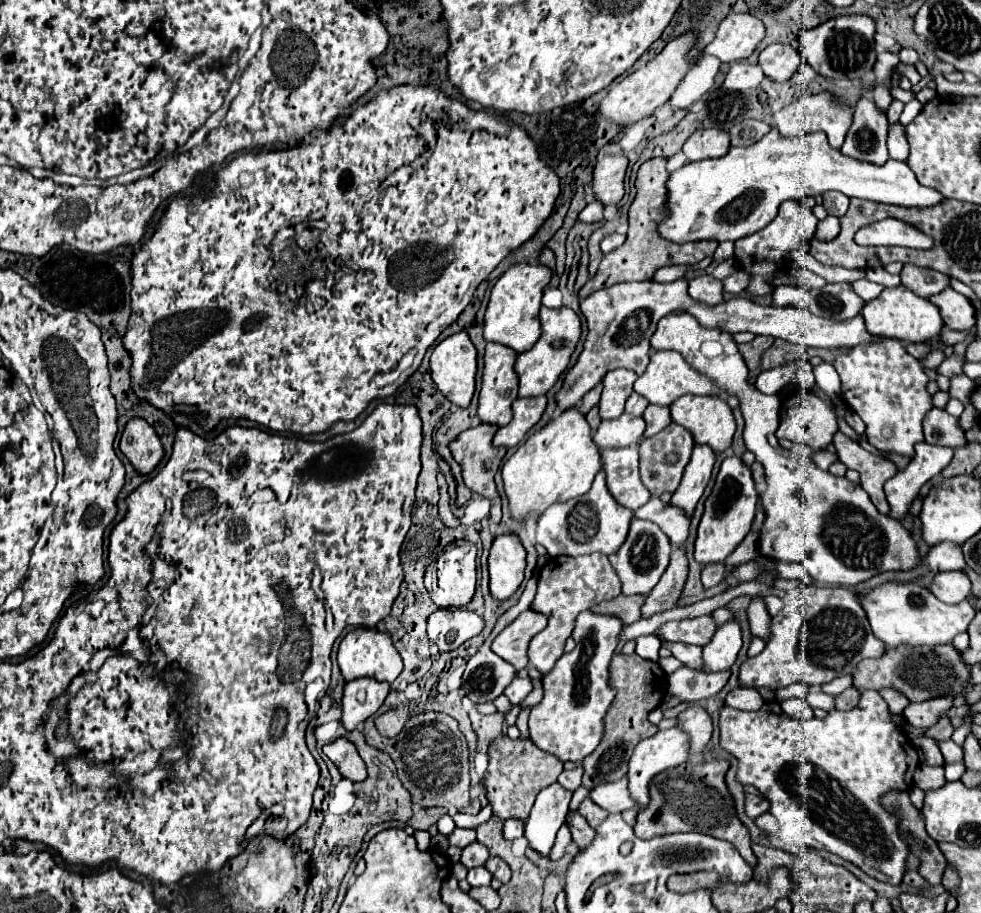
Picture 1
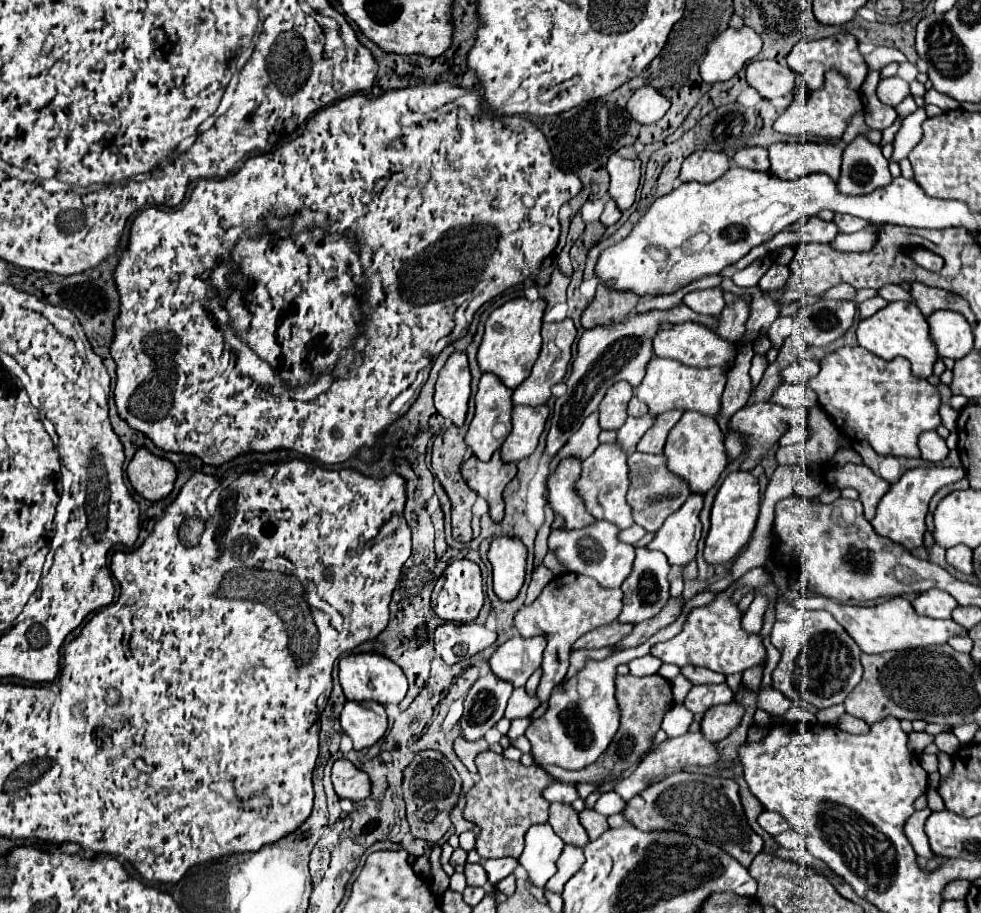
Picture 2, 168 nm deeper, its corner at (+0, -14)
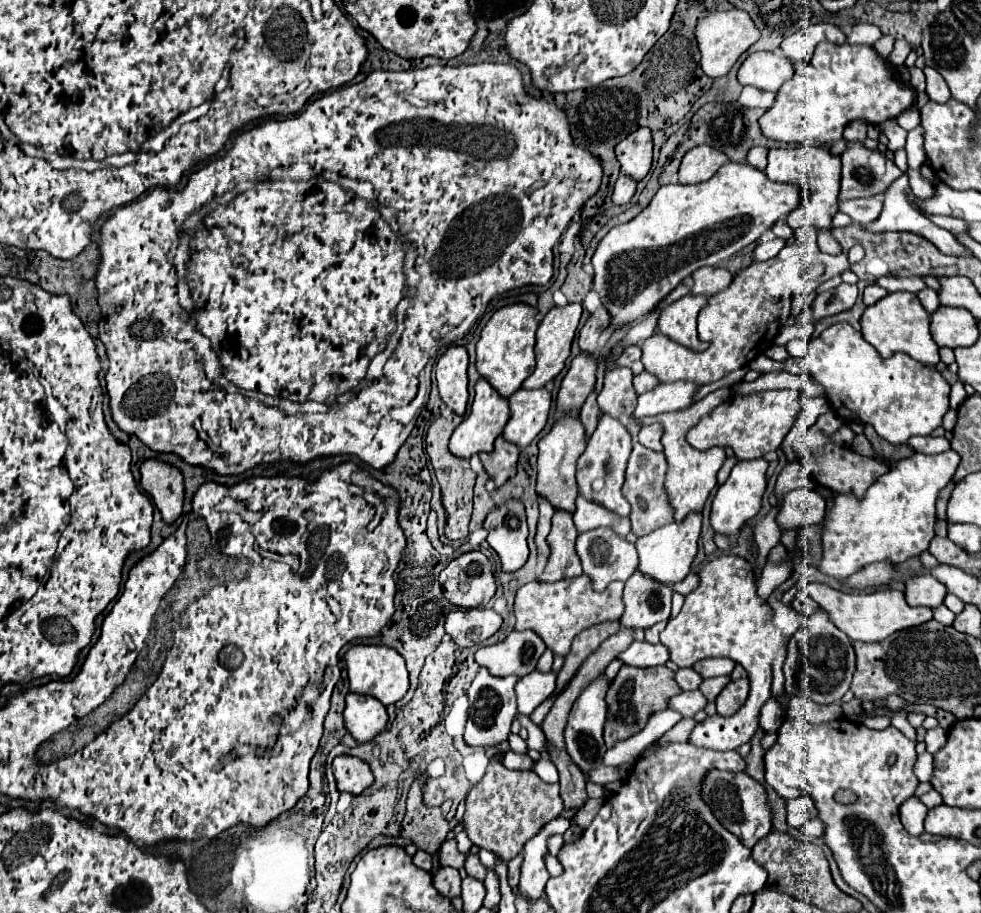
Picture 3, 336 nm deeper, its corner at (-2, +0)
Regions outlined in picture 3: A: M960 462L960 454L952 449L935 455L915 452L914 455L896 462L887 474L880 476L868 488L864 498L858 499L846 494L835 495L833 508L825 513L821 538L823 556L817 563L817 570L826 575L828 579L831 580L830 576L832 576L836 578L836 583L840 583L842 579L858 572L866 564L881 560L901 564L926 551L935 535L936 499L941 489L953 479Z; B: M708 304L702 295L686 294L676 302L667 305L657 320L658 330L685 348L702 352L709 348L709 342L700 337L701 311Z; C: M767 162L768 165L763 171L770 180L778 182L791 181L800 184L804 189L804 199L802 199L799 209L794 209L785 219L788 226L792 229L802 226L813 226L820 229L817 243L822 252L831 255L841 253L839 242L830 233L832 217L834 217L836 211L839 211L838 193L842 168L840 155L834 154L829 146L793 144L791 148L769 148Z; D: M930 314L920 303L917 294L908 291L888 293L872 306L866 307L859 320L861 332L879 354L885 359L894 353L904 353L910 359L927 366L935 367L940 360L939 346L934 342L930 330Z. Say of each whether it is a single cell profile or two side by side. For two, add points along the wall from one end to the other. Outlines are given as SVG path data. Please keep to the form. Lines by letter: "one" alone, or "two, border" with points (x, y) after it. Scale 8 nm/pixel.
A: one
B: one
C: one
D: one

